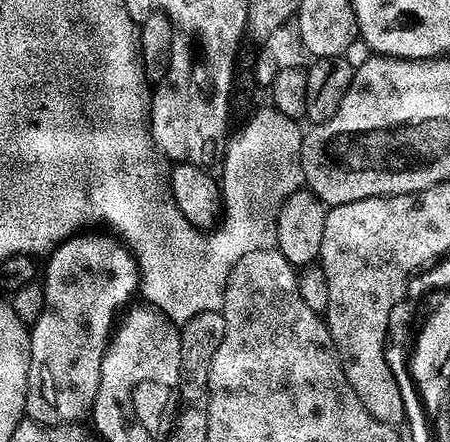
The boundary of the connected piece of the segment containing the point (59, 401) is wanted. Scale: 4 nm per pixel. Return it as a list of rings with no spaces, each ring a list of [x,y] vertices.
[[[75,235],[62,241],[55,249],[49,250],[46,261],[46,281],[41,282],[44,291],[44,311],[40,319],[29,326],[30,331],[30,366],[28,367],[28,387],[26,388],[26,417],[29,420],[37,421],[40,425],[68,425],[83,420],[82,416],[89,414],[94,408],[96,391],[100,387],[100,367],[102,357],[106,354],[106,346],[112,336],[112,330],[116,325],[116,318],[119,316],[118,305],[125,306],[130,296],[137,294],[140,289],[140,278],[138,276],[138,265],[134,262],[129,250],[119,240],[110,237],[82,237],[86,235]]]

